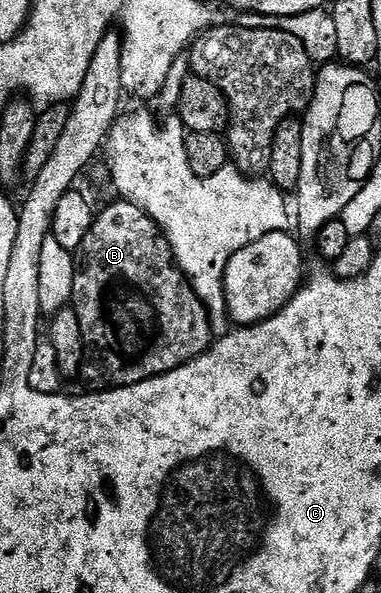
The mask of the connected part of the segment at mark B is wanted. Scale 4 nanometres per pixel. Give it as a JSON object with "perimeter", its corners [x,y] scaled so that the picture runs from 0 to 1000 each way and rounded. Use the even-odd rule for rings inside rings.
{"perimeter":[[[302,337],[302,346],[289,346],[278,354],[260,358],[247,368],[241,383],[231,383],[231,396],[220,396],[220,410],[199,422],[199,452],[194,457],[194,497],[189,518],[210,538],[210,558],[220,565],[226,580],[226,605],[215,619],[213,634],[239,642],[239,651],[270,656],[312,656],[357,646],[378,646],[402,636],[430,632],[504,605],[514,605],[528,595],[538,595],[556,580],[562,560],[551,550],[551,528],[541,514],[525,511],[514,491],[499,482],[493,469],[478,462],[478,452],[457,438],[457,425],[428,396],[425,386],[412,373],[394,368],[394,361],[357,349],[344,339]]]}

